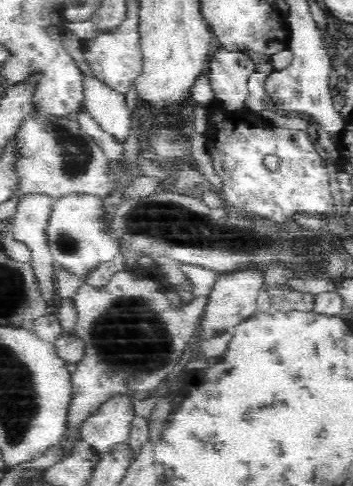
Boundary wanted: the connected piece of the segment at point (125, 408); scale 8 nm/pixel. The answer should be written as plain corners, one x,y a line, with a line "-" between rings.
115,394
101,403
79,425
80,439
90,443
101,454
114,443
127,441
131,422
136,417
131,399
129,394

